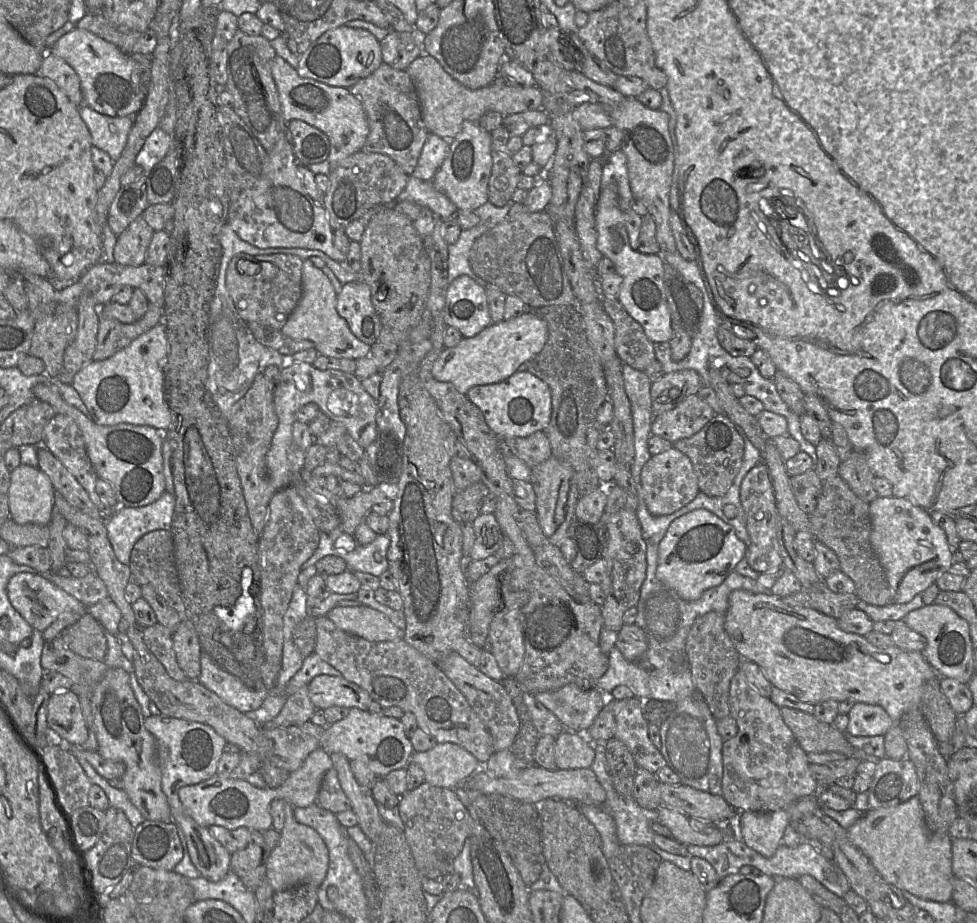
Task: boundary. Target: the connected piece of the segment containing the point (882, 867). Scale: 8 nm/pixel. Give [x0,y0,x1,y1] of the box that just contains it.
[848,796,952,901]

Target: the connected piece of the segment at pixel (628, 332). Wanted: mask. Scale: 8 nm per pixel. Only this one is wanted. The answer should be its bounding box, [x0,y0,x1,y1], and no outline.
[601,297,655,370]

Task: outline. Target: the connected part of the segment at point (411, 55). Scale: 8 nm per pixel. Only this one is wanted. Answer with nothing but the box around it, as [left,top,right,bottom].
[380,30,424,70]

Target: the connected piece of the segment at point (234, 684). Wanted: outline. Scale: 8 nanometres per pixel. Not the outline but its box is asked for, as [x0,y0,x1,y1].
[197,651,269,712]

